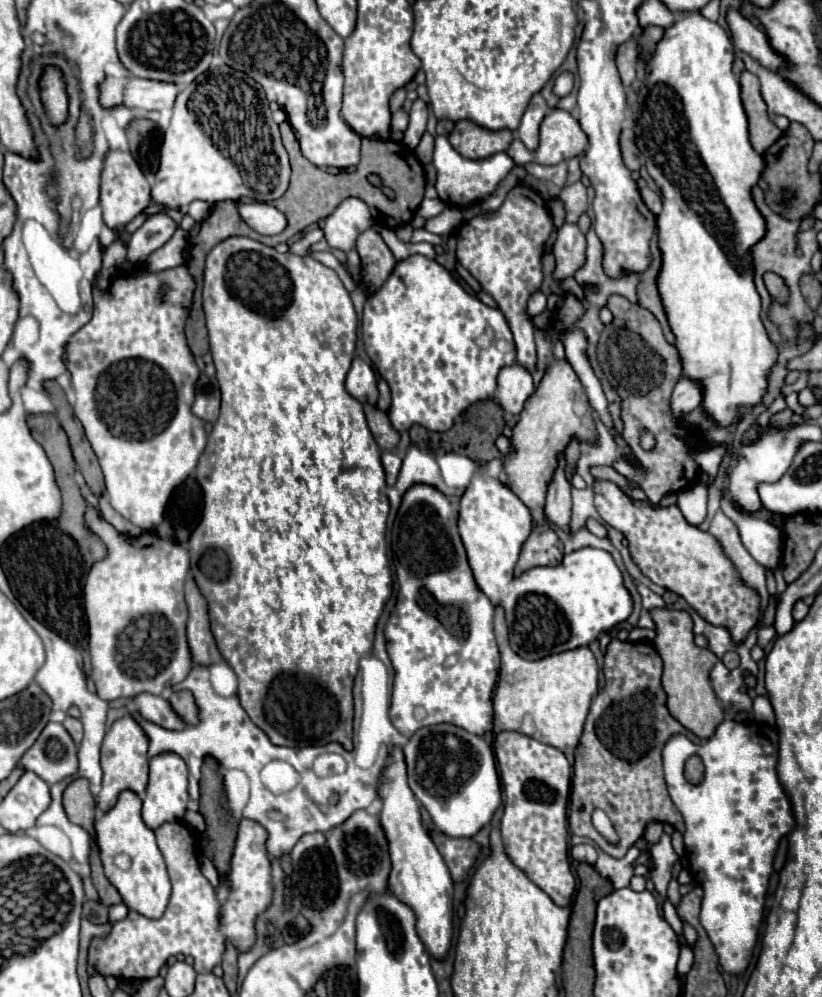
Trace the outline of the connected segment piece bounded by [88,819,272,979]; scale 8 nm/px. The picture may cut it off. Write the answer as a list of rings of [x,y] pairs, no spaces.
[[[242,819],[240,829],[238,829],[238,839],[234,845],[234,855],[232,855],[232,869],[229,873],[219,878],[219,887],[216,890],[206,877],[200,873],[200,865],[197,859],[197,844],[192,837],[192,831],[188,829],[186,823],[164,823],[156,831],[156,841],[158,847],[164,855],[168,875],[172,881],[172,895],[170,903],[160,919],[146,919],[144,915],[130,911],[126,919],[118,921],[112,925],[112,931],[104,939],[94,939],[90,945],[88,953],[88,971],[96,969],[98,973],[114,975],[114,977],[124,977],[124,979],[152,979],[160,973],[160,967],[168,961],[172,955],[192,955],[196,961],[196,973],[210,973],[214,965],[222,961],[224,953],[224,937],[228,937],[236,949],[246,951],[254,943],[254,919],[258,913],[262,913],[270,901],[272,901],[272,887],[270,887],[270,859],[266,855],[266,829],[258,825],[256,821]]]

